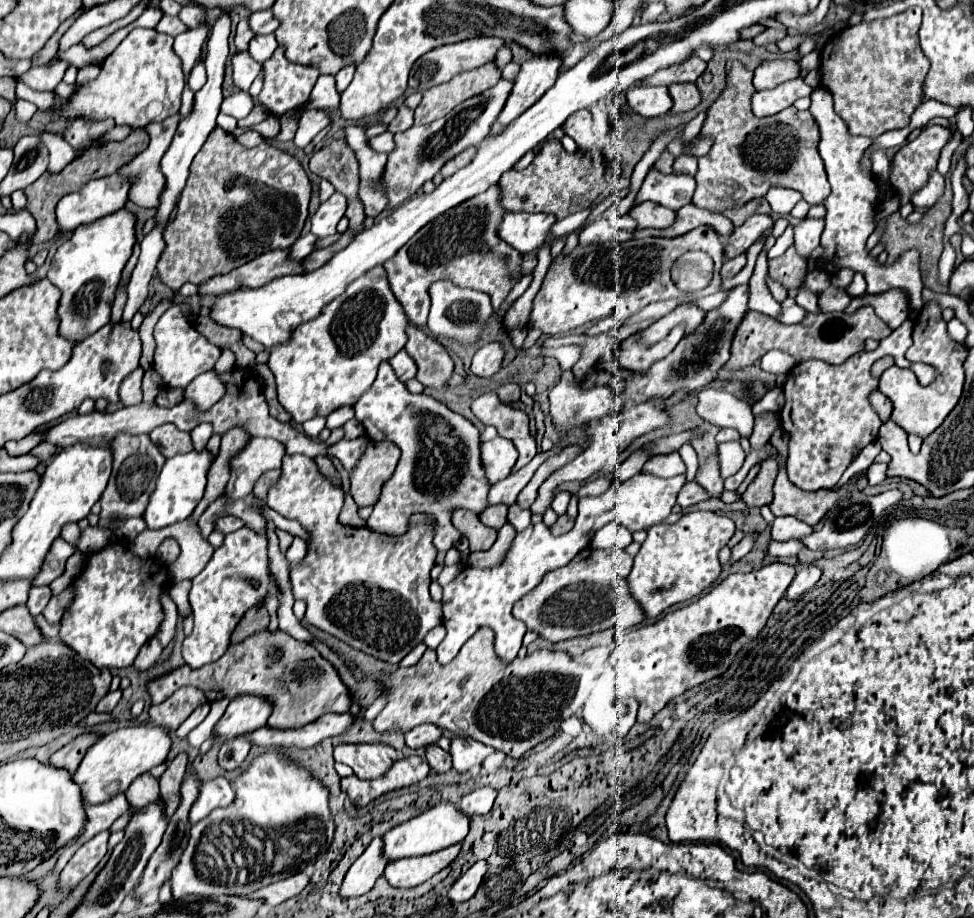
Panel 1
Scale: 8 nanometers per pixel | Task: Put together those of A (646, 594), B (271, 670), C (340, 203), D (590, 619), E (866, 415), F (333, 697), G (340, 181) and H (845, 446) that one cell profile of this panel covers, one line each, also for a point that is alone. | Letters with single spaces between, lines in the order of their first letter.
A
B F
C
D
E H
G

